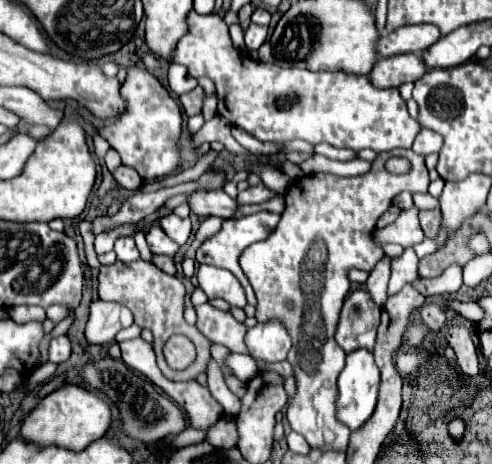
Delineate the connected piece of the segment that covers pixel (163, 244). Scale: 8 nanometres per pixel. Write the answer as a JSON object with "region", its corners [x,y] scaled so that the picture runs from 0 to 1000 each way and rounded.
{"region":[[[319,481],[307,485],[307,494],[303,494],[295,506],[299,506],[299,524],[303,524],[303,532],[307,532],[311,545],[352,554],[352,550],[364,541],[364,528],[360,528],[352,515],[343,515],[343,511],[335,506],[335,498],[331,498]]]}

